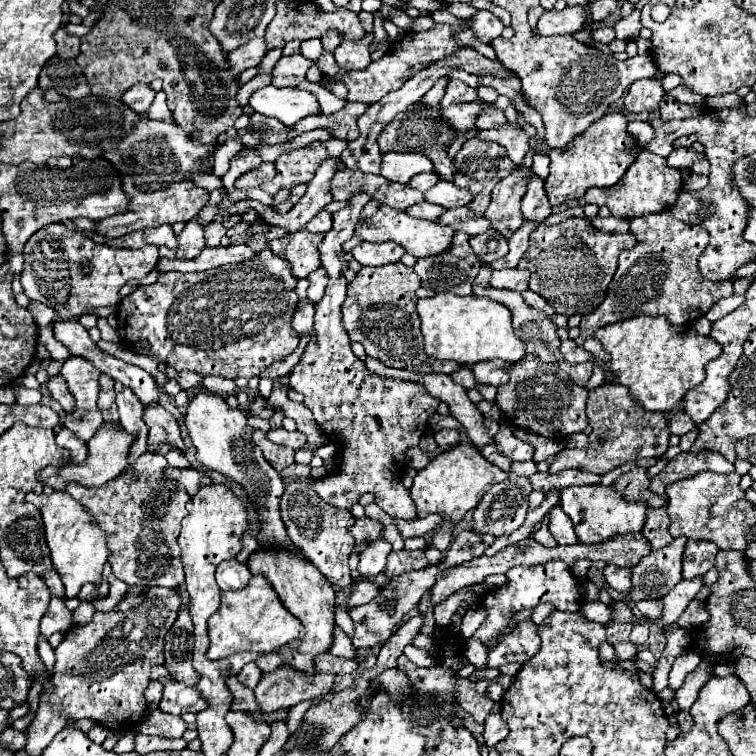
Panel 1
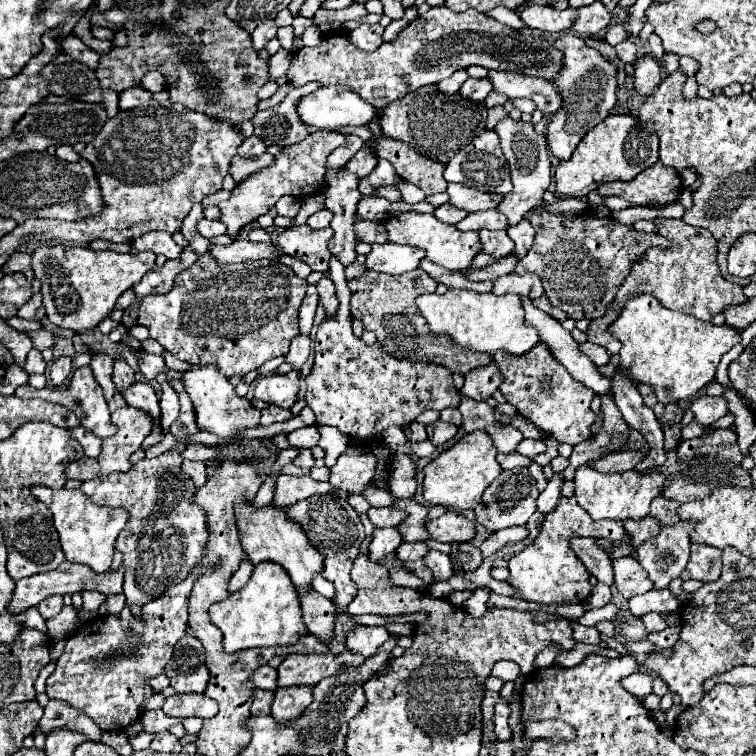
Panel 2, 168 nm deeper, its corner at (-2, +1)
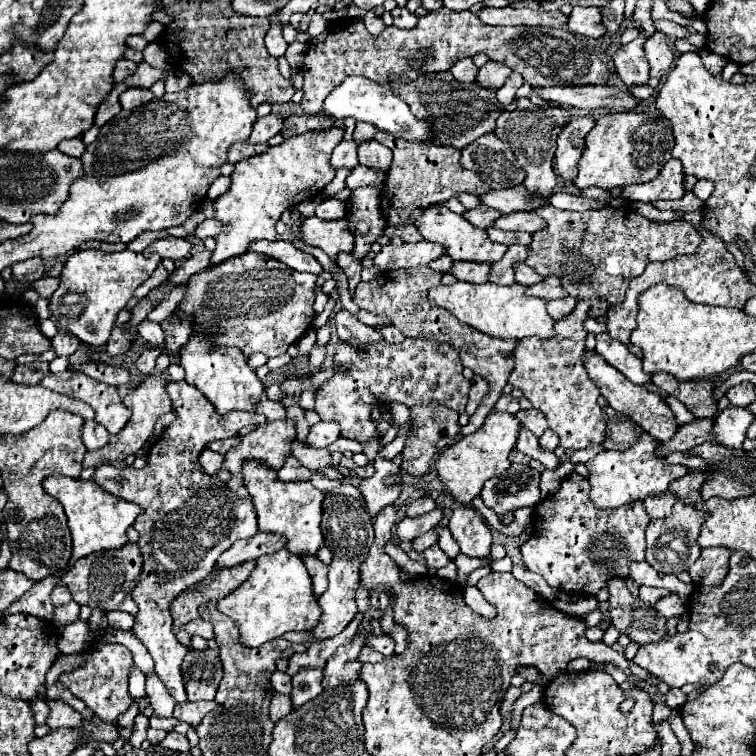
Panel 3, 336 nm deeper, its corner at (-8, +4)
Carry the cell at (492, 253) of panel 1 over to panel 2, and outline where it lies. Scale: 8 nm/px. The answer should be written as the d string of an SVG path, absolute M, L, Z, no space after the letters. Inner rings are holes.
M481 230L481 244L483 252L493 258L503 258L513 252L513 240L507 236L507 232L493 232L493 230Z

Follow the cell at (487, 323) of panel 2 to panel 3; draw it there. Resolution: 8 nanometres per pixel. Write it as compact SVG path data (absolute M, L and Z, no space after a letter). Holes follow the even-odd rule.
M455 281L453 285L437 285L429 291L429 299L433 299L439 307L451 311L461 323L467 323L473 329L479 329L481 333L487 333L489 337L499 339L525 339L525 337L551 337L553 331L553 319L549 317L545 309L545 299L539 297L527 297L525 287L515 283L509 287L495 285L495 283L463 283Z

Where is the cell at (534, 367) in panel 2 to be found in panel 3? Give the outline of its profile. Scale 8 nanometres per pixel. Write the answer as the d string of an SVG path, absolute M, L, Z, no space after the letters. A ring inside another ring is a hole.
M581 301L567 317L555 323L555 337L551 339L529 337L519 341L513 353L515 367L509 375L509 385L513 389L519 389L533 403L535 409L545 413L549 429L555 431L561 439L559 445L563 449L573 451L603 443L607 431L607 415L597 405L599 389L589 379L581 361L587 337L587 331L583 327L587 311L589 303Z

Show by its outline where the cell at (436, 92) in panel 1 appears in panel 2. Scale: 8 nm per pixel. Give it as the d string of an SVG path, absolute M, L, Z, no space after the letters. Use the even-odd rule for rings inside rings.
M457 70L457 72L453 72L449 78L445 78L443 82L439 82L437 88L441 88L441 92L445 92L445 94L455 94L455 92L459 92L461 84L463 84L467 78L469 78L469 76L467 76L465 70Z

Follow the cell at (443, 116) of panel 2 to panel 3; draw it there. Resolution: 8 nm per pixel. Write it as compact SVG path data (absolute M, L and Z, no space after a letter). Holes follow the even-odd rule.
M449 71L443 73L427 73L419 79L395 87L393 93L397 97L403 97L407 101L411 113L419 117L421 121L427 121L431 129L431 143L463 149L483 133L489 133L495 129L495 121L499 113L503 111L501 103L495 99L493 89L483 89L477 83L459 83L453 79Z

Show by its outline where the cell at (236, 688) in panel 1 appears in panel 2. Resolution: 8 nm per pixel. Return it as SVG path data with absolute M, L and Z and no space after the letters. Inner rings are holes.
M255 690L251 714L253 716L267 716L271 712L271 702L273 702L273 692L269 692L269 690Z

